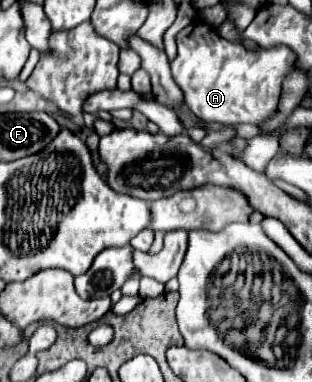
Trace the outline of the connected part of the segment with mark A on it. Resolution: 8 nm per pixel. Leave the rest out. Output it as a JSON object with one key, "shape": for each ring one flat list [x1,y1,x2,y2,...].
{"shape":[[195,20,187,28,183,28,175,36,175,42,177,42,177,58,171,62,171,74,177,80,179,88,183,90,187,106,205,122,219,122,219,124,243,124,243,122,259,124,263,122,277,110,283,78,291,70,295,70,295,54,287,46,275,46,269,50,259,48,257,52,249,52,241,44,221,38,211,28,211,24,203,20]]}

